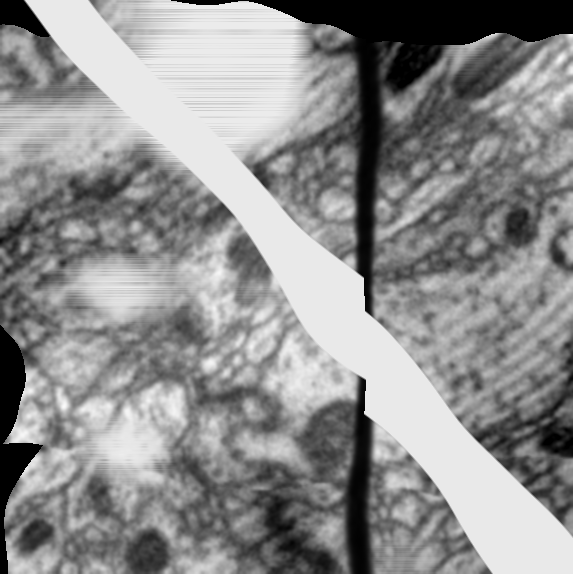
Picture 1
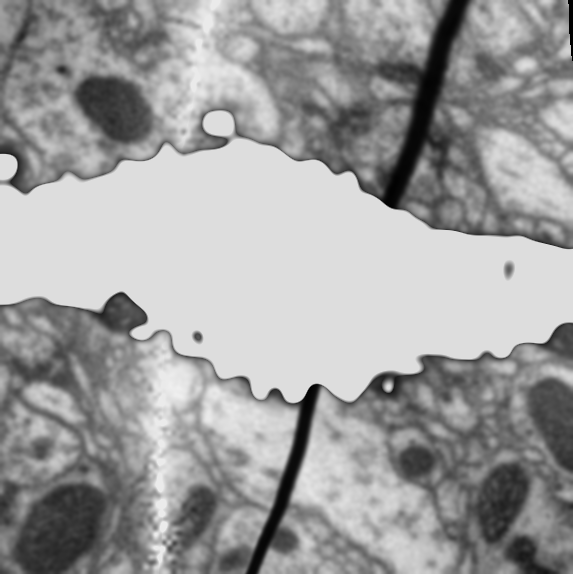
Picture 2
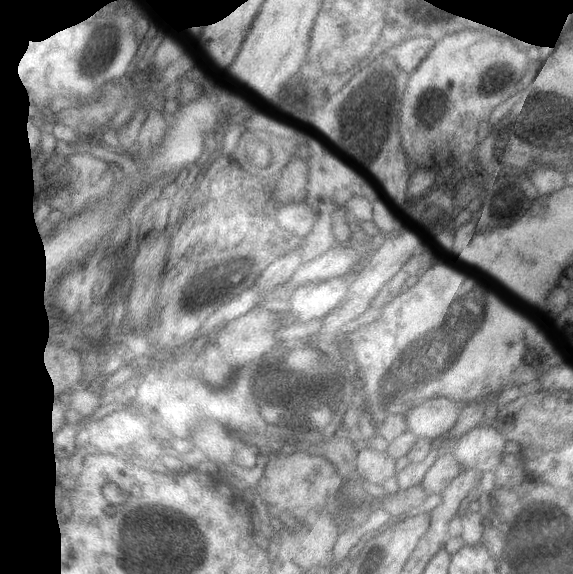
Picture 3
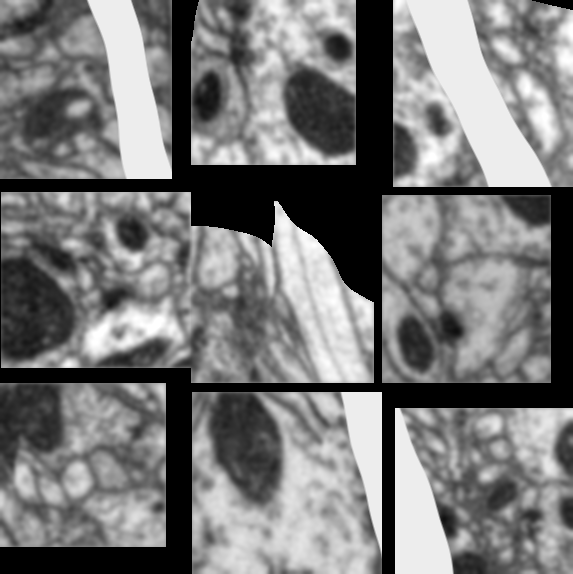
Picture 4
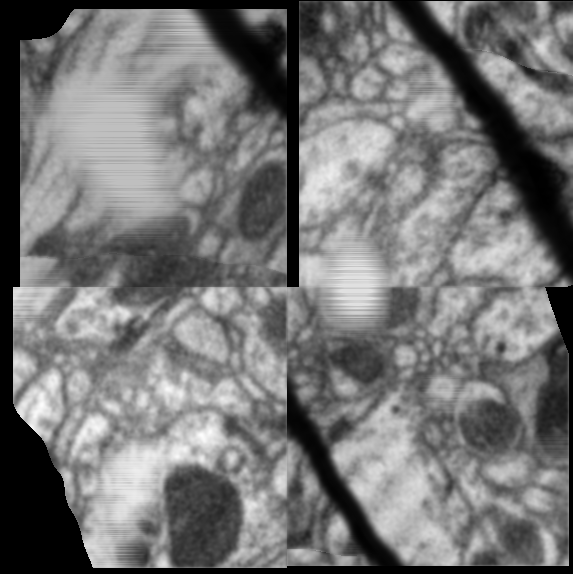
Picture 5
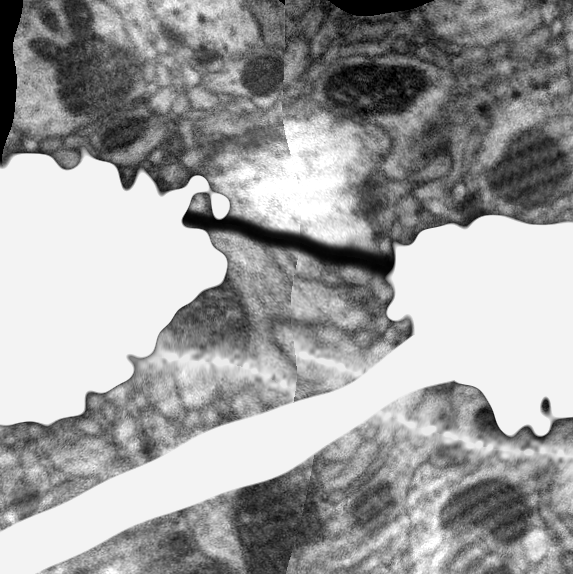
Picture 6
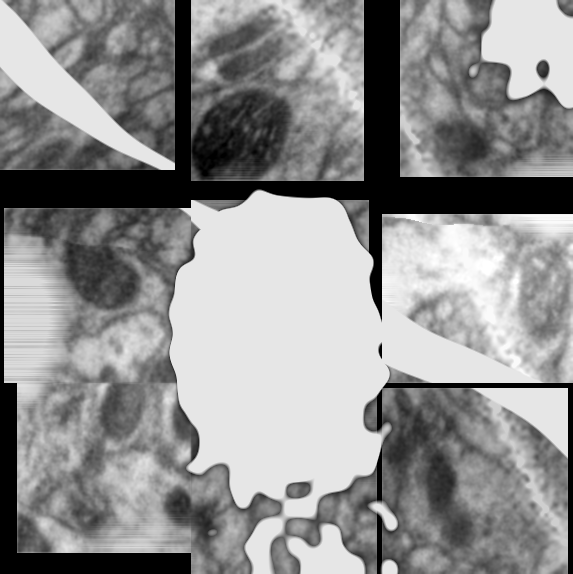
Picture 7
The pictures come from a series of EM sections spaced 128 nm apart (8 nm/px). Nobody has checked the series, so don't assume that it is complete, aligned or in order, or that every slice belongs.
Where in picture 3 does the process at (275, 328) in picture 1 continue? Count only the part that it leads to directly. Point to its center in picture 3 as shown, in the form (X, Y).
(252, 335)

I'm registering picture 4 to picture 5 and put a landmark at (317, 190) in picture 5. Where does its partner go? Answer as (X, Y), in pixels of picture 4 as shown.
(474, 287)

